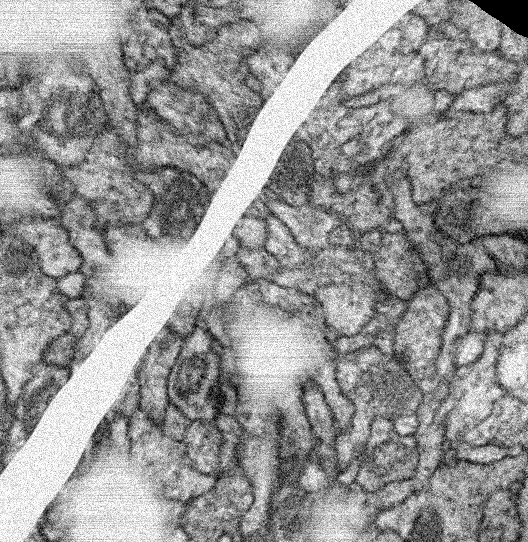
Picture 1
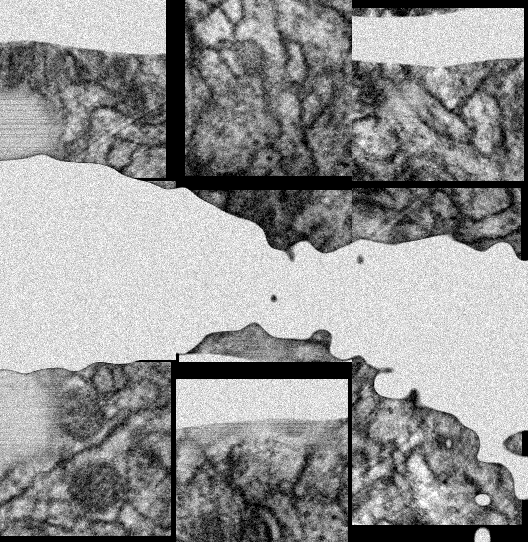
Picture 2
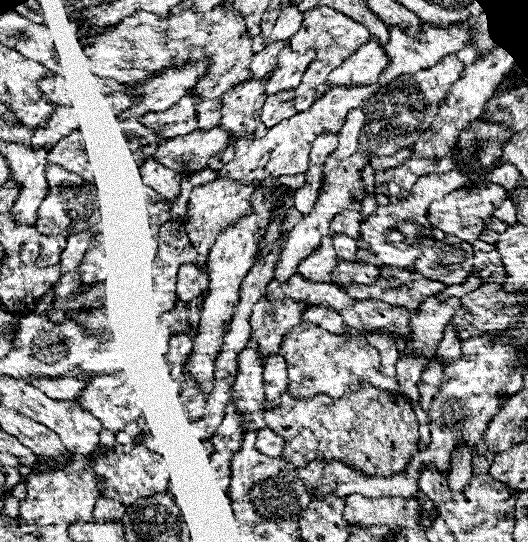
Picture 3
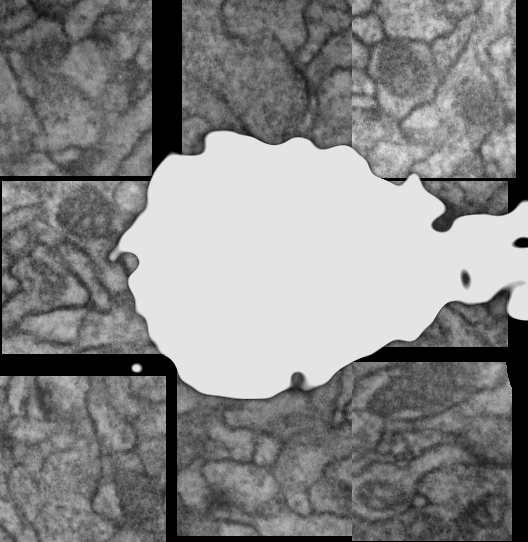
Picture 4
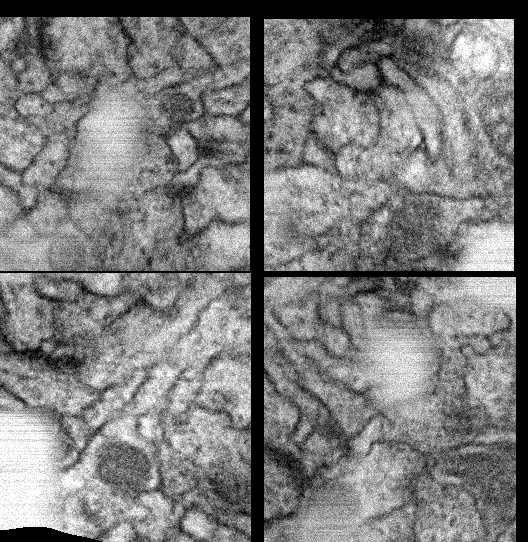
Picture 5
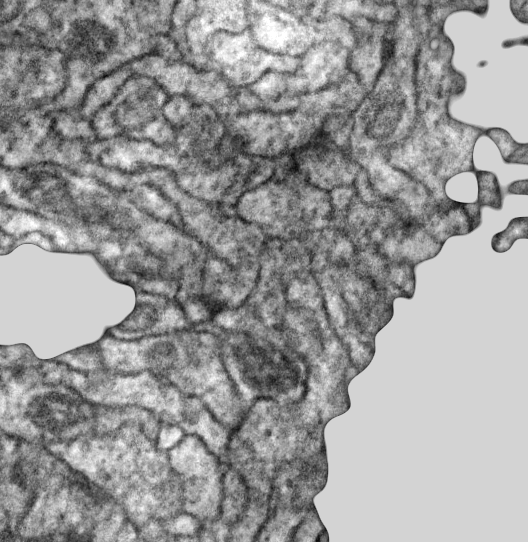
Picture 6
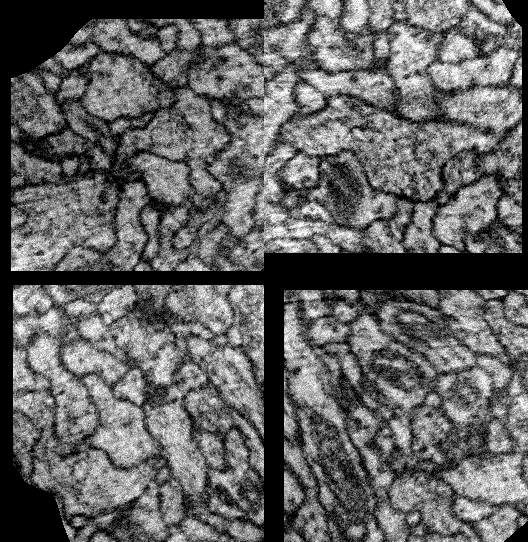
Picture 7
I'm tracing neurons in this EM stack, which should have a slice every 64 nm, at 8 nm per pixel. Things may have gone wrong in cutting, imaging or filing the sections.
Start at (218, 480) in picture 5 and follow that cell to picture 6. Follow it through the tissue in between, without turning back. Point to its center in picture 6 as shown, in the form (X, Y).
(270, 436)

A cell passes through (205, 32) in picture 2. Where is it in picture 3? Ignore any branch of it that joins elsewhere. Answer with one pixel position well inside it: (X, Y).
(2, 321)

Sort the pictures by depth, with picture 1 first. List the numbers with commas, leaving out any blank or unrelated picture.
1, 6, 7, 4, 3, 5, 2

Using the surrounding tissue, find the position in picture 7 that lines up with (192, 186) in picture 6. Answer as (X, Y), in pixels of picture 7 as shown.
(242, 385)

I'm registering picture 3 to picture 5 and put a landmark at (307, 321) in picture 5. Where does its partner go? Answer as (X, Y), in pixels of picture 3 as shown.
(334, 270)

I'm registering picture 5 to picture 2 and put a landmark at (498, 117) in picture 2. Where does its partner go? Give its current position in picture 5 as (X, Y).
(420, 190)

